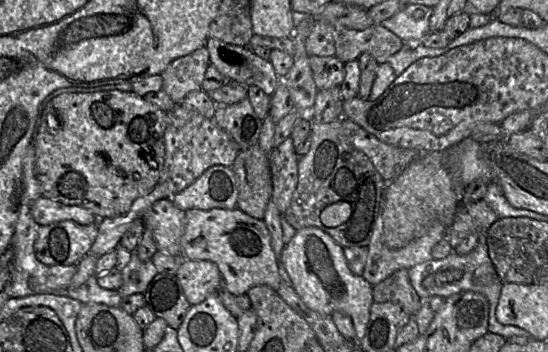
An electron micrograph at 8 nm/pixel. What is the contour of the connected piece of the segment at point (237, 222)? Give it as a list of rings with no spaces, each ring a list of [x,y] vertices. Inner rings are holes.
[[[237,208],[185,211],[185,229],[180,245],[185,259],[216,263],[223,286],[233,295],[245,295],[258,285],[268,285],[277,290],[285,284],[263,219],[253,218]]]

